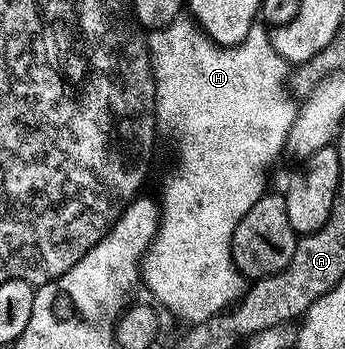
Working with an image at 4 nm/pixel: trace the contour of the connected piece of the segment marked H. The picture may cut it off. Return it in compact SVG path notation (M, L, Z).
M180 16L175 21L163 26L160 30L152 30L147 34L147 46L151 50L151 70L155 74L155 113L160 119L168 118L175 125L175 134L179 137L179 146L183 151L179 154L179 167L175 175L167 182L163 190L163 215L159 218L159 231L147 243L147 253L141 259L143 282L149 288L151 297L164 311L168 310L175 318L180 318L183 324L194 324L209 320L218 314L221 308L226 308L236 301L241 294L241 275L235 268L231 258L231 241L237 224L241 224L241 216L257 204L257 200L265 192L265 186L259 179L263 166L267 166L279 153L284 153L287 137L295 123L297 102L289 89L289 63L271 47L271 36L268 27L262 24L252 24L245 40L229 46L220 46L211 41L187 16Z

